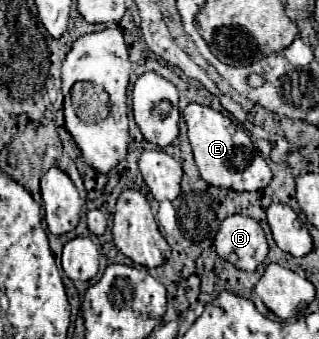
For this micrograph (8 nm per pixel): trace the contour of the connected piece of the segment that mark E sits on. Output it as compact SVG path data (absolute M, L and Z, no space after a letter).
M196 102L188 104L182 114L188 126L188 140L192 146L196 166L208 184L230 188L236 192L260 190L270 184L272 172L266 160L260 154L256 154L250 136L238 124L212 110L210 106L200 106Z

